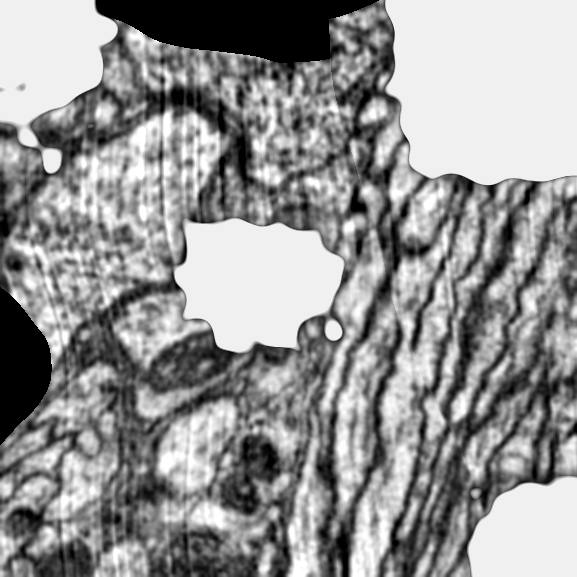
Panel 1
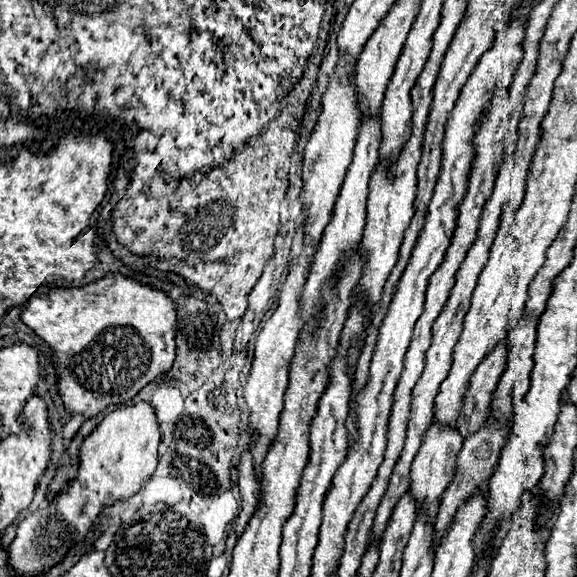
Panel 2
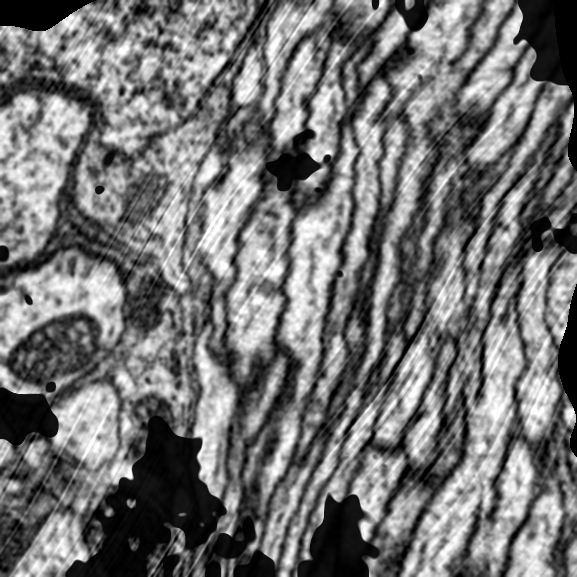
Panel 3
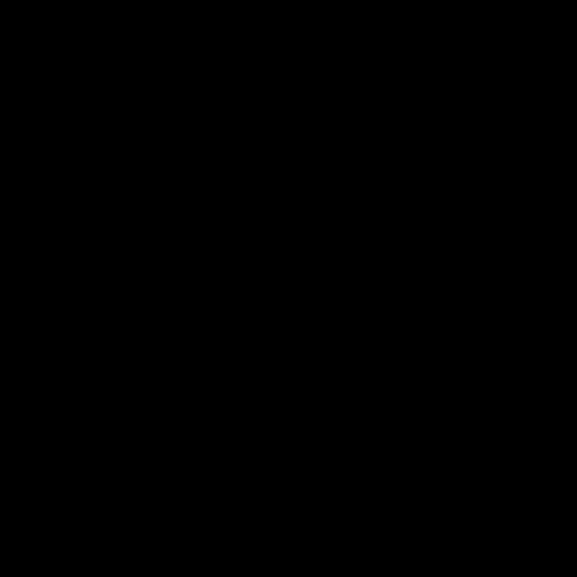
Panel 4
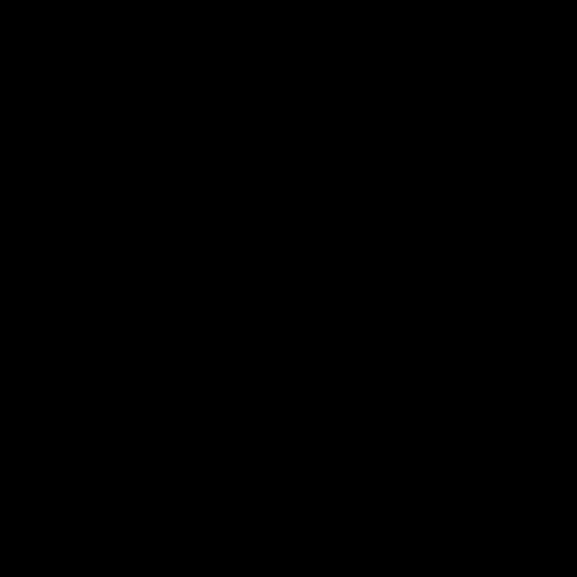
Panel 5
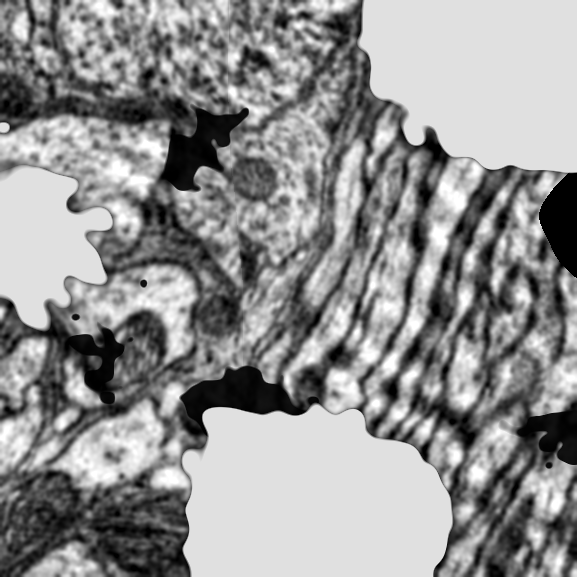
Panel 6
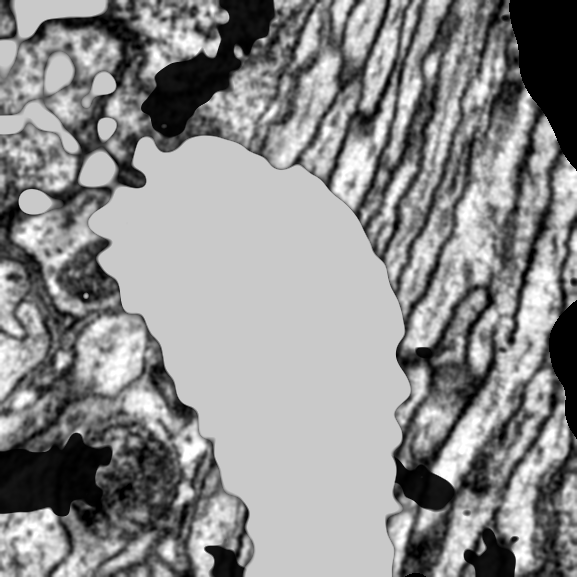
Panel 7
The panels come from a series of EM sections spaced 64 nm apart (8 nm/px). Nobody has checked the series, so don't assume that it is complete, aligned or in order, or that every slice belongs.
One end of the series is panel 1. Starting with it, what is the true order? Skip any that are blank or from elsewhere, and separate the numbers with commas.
1, 3, 7, 2, 6

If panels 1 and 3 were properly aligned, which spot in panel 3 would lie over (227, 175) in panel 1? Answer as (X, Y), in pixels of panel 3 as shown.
(93, 143)

